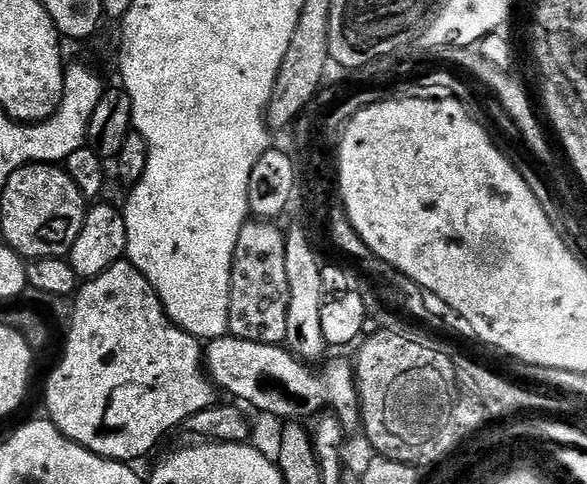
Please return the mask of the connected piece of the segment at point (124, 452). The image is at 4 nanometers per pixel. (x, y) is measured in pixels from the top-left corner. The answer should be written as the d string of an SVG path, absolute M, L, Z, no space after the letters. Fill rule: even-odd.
M128 260L111 264L111 268L107 268L107 272L88 279L78 289L72 302L73 319L69 322L69 339L65 342L65 355L62 356L61 363L54 368L53 375L50 376L49 383L45 386L45 406L49 409L48 421L52 422L62 434L67 435L72 442L86 446L92 454L113 458L116 462L132 463L133 458L141 458L148 450L155 449L160 444L161 437L168 430L173 430L176 426L180 427L192 414L203 412L214 405L215 387L203 365L202 343L165 315L155 288L151 288L149 281Z

